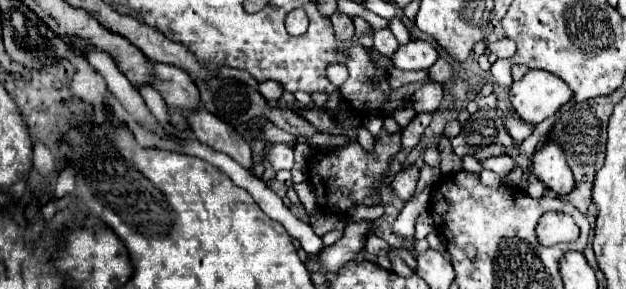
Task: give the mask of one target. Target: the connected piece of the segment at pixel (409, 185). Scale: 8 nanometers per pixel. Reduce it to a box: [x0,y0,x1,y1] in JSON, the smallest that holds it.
[392,166,420,202]

